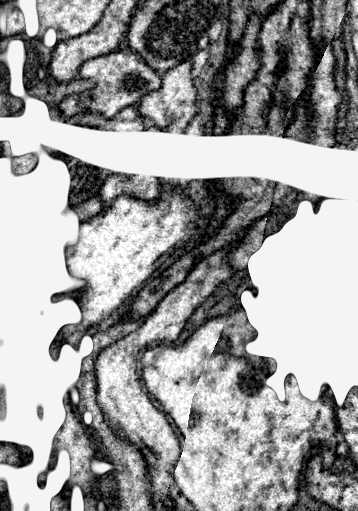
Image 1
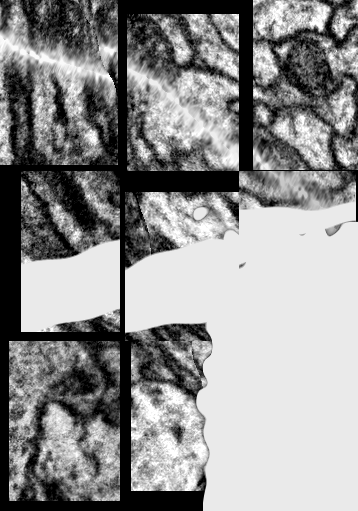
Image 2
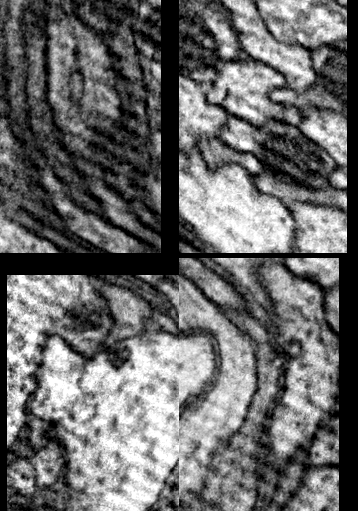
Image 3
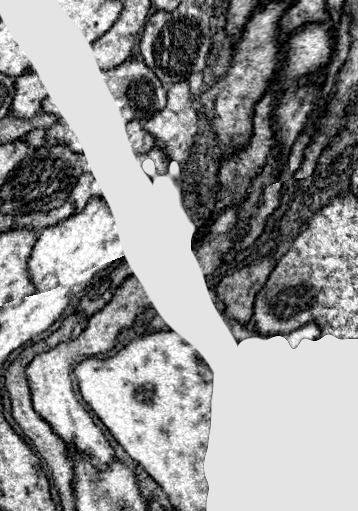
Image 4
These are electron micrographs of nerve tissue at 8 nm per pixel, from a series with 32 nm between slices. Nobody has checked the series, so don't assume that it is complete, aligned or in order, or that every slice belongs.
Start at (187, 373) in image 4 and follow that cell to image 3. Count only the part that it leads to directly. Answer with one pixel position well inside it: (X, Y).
(126, 418)

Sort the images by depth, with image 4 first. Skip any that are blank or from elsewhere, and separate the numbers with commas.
4, 1, 2, 3

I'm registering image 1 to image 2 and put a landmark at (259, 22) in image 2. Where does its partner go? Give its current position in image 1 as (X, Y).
(69, 17)

